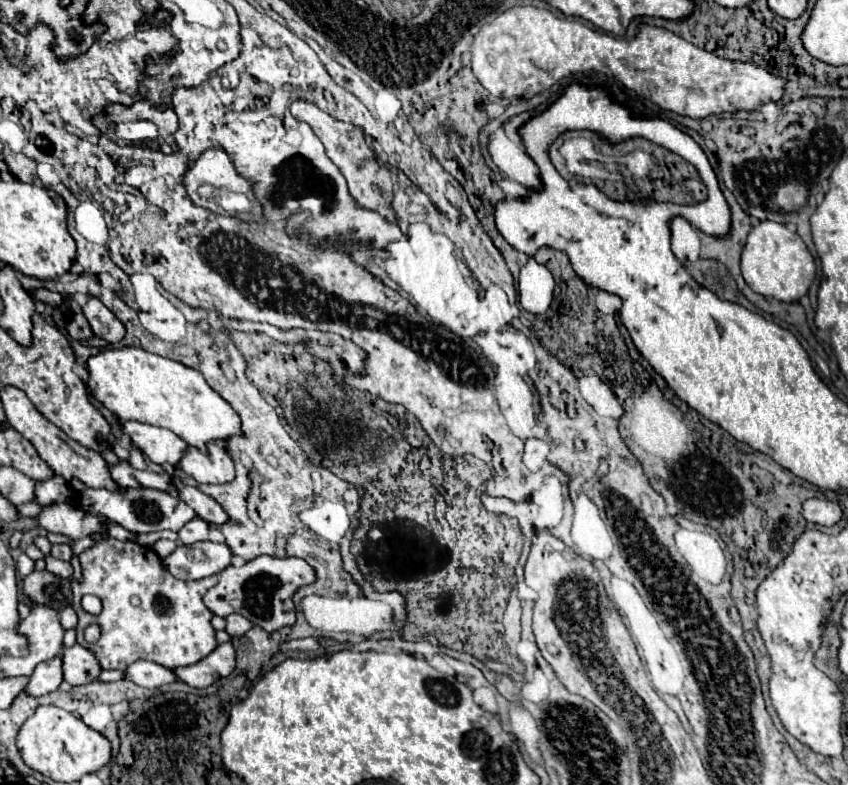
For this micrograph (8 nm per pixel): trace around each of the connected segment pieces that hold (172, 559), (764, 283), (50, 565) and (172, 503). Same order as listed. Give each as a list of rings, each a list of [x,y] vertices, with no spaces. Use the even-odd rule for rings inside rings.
[[[207,540],[179,546],[173,554],[163,558],[163,566],[179,580],[201,580],[225,570],[231,564],[231,556],[227,544]]]
[[[765,220],[759,226],[755,226],[747,236],[747,244],[741,256],[741,272],[745,282],[757,294],[763,294],[787,304],[797,302],[801,296],[807,294],[809,286],[813,284],[815,270],[817,270],[815,260],[807,250],[805,242],[799,238],[799,234],[791,232],[787,226]]]
[[[47,556],[45,562],[47,562],[47,570],[49,570],[51,574],[61,576],[61,578],[71,578],[71,576],[73,576],[73,568],[71,568],[69,562],[57,560],[57,558],[53,558],[53,556]]]
[[[73,478],[69,482],[71,490],[77,494],[77,506],[87,514],[101,514],[109,518],[111,522],[117,522],[129,532],[155,532],[155,530],[173,530],[179,532],[189,520],[193,520],[197,514],[193,508],[189,508],[185,502],[177,500],[175,496],[153,490],[153,488],[119,488],[119,490],[107,490],[107,488],[89,488],[81,480]]]

